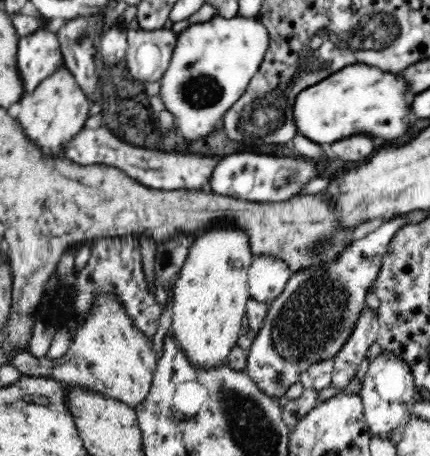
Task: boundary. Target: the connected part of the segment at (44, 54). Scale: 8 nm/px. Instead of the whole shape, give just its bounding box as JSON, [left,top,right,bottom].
[18,25,65,94]

